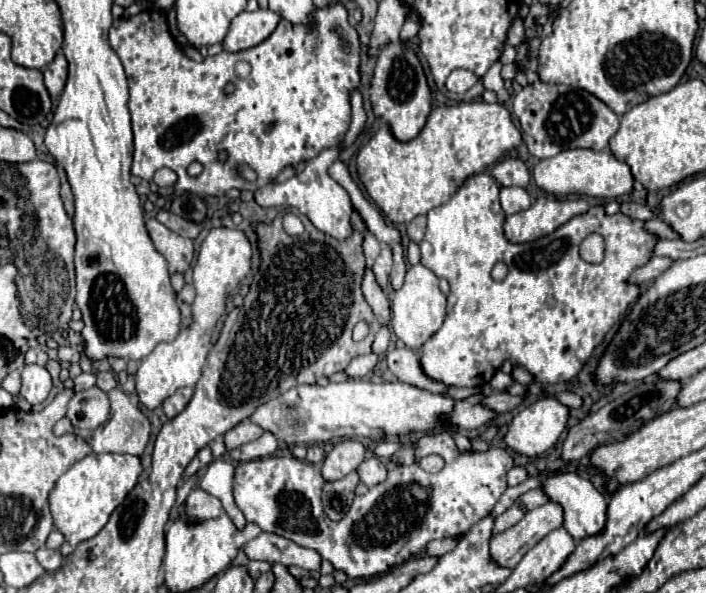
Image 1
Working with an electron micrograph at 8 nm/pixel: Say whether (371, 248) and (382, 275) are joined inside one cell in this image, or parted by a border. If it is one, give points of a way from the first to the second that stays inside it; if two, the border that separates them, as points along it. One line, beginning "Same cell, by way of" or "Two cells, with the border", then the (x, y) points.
Two cells, with the border (372, 269), (373, 265), (375, 264), (375, 261), (377, 260), (377, 257), (380, 255), (382, 249), (381, 244)

